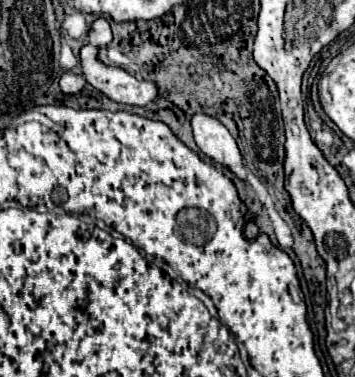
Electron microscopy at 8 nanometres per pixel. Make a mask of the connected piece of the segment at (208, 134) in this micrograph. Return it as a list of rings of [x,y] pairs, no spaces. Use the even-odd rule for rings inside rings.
[[[198,112],[192,116],[192,132],[198,148],[208,158],[228,166],[238,178],[246,178],[246,168],[242,164],[238,144],[220,120],[204,112]]]

